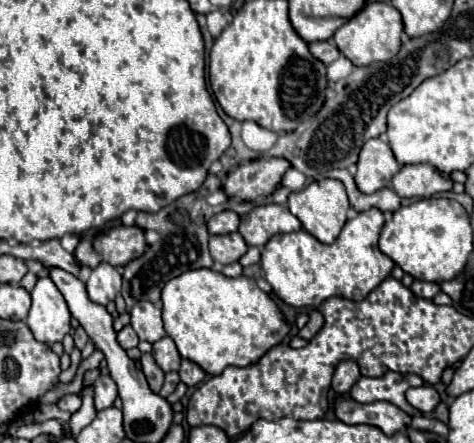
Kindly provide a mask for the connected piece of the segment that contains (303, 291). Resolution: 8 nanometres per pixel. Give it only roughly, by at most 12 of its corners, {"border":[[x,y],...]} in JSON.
{"border":[[359,212],[333,244],[275,234],[263,276],[295,308],[361,302],[395,262],[383,212]]}

